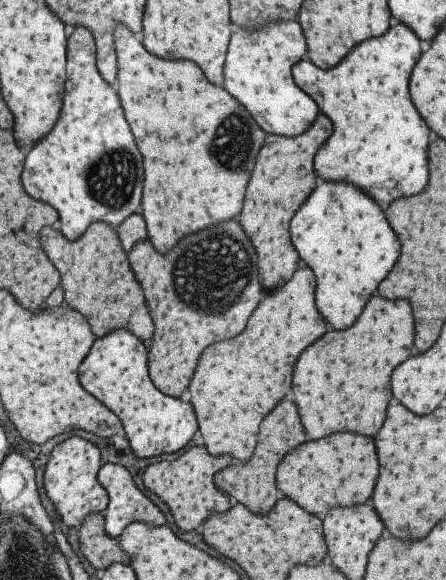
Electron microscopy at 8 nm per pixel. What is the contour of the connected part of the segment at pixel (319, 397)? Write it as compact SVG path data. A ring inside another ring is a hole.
M375 294L375 296L371 295L351 328L325 332L315 344L305 348L305 352L301 352L293 368L291 386L293 386L293 402L297 406L299 420L309 440L319 440L335 432L355 432L363 436L373 436L379 430L381 422L385 420L385 408L391 398L389 374L395 366L413 354L413 346L414 320L409 302L403 299L389 302Z

